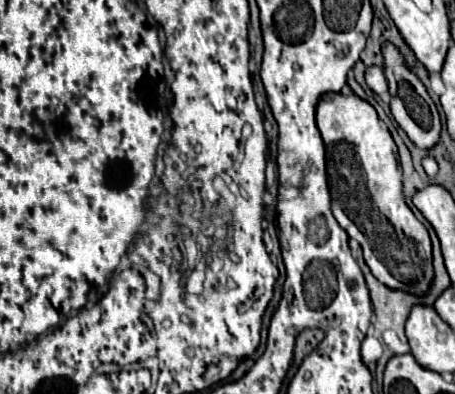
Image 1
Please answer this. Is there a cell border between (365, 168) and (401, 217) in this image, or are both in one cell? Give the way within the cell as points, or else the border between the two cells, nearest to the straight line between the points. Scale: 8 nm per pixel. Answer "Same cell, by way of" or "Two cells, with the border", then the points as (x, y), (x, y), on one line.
Same cell, by way of (378, 196)

